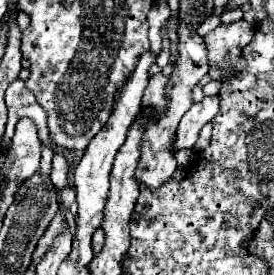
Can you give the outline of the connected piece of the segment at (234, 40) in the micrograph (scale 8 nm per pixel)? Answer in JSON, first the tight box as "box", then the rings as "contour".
{"box":[205,21,253,79],"contour":[[[235,21],[235,23],[221,23],[219,27],[215,27],[213,31],[209,31],[205,35],[205,43],[209,49],[209,75],[213,75],[213,79],[229,79],[229,75],[233,75],[237,69],[237,61],[241,59],[241,51],[243,47],[253,39],[253,25],[247,21]]]}

